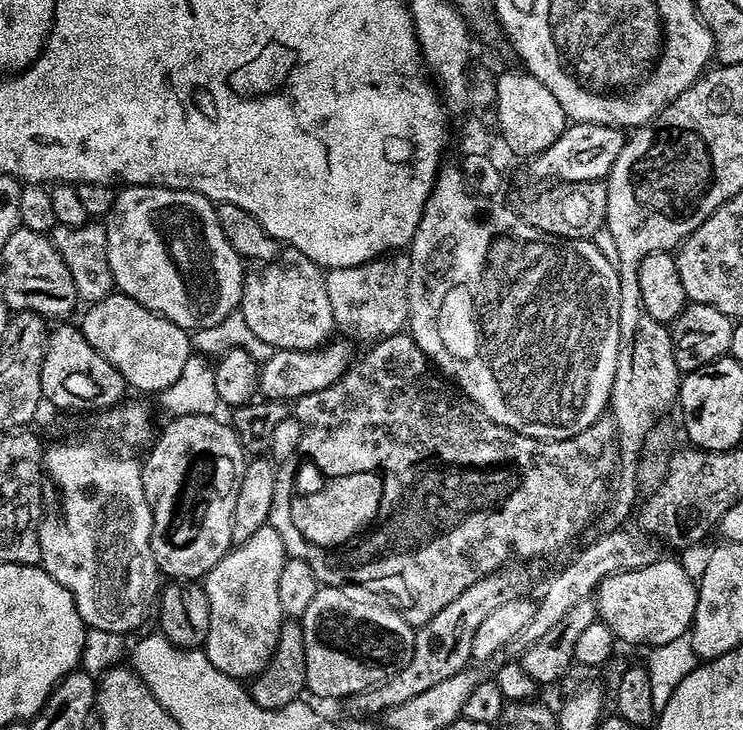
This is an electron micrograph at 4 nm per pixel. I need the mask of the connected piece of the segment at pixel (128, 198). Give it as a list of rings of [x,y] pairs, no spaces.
[[[128,186],[116,192],[116,201],[103,225],[112,283],[124,295],[185,330],[209,328],[239,309],[246,268],[242,257],[226,242],[222,226],[218,226],[216,204],[202,194],[177,188]]]

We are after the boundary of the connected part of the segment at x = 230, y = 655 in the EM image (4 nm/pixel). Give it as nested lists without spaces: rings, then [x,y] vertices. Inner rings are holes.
[[[270,526],[255,531],[244,544],[237,544],[203,577],[202,587],[210,602],[210,630],[206,651],[210,662],[228,676],[255,678],[270,662],[276,649],[280,627],[285,622],[282,605],[278,603],[278,574],[286,559],[284,543]]]

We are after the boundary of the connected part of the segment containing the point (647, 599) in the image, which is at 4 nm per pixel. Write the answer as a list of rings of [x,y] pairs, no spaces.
[[[661,558],[638,570],[607,576],[596,588],[598,619],[616,635],[617,641],[655,646],[685,635],[692,627],[696,609],[697,581],[676,560]]]

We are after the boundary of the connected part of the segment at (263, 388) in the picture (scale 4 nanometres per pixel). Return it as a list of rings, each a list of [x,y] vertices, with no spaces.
[[[329,339],[328,343],[310,352],[277,348],[270,359],[260,364],[259,395],[266,400],[295,402],[306,394],[326,390],[348,371],[353,363],[352,348],[344,340]]]

